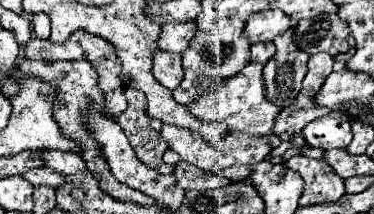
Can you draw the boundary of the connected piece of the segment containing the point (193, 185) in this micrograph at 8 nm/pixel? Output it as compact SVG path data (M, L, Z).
M180 161L176 165L174 175L178 179L178 185L182 189L186 189L186 191L190 191L190 189L196 189L196 191L218 189L218 187L224 187L224 185L230 183L222 175L216 175L216 173L210 173L210 171L204 171L204 169L198 169L196 165L190 165L186 161Z

